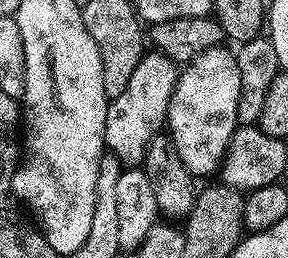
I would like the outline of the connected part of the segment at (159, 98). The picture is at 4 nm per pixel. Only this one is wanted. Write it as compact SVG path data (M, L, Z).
M144 51L137 70L121 94L117 94L107 105L103 143L115 153L124 166L142 165L149 142L158 132L164 131L167 123L169 102L173 98L175 84L179 81L180 69L175 61L163 51Z

